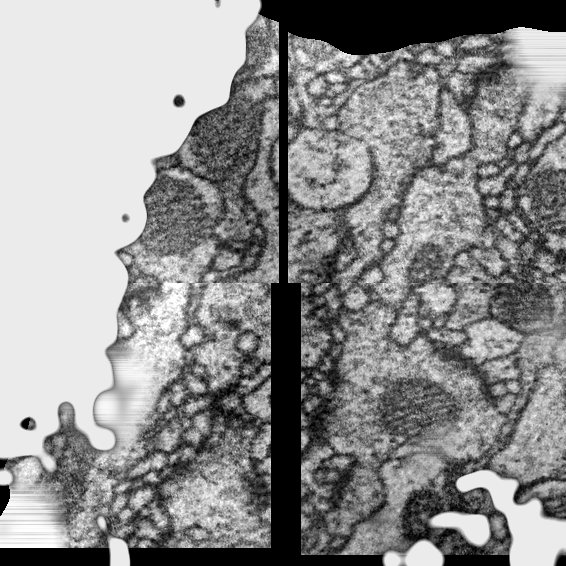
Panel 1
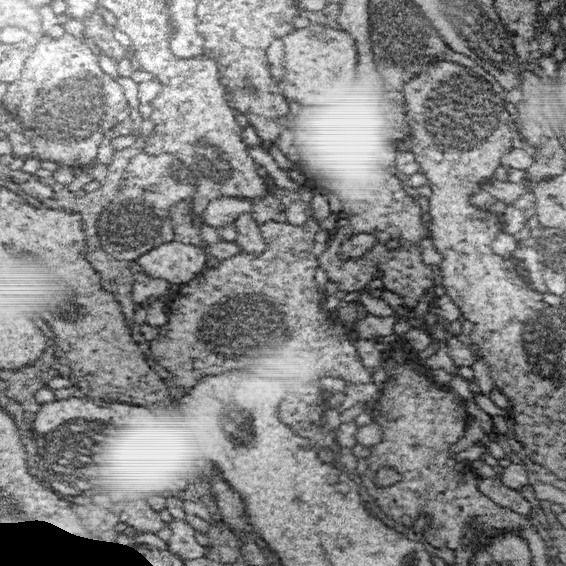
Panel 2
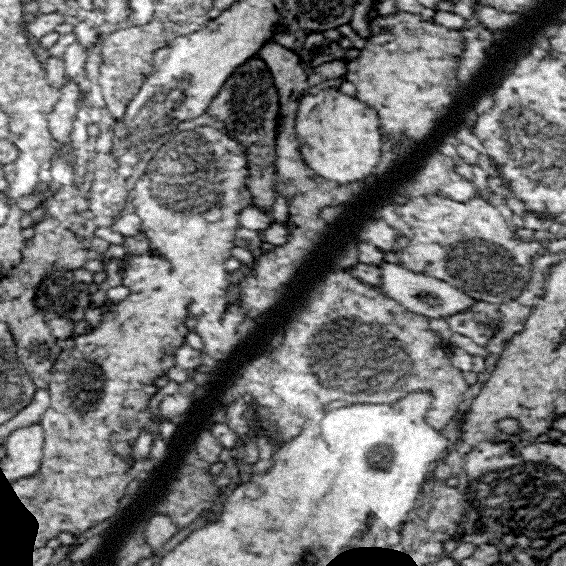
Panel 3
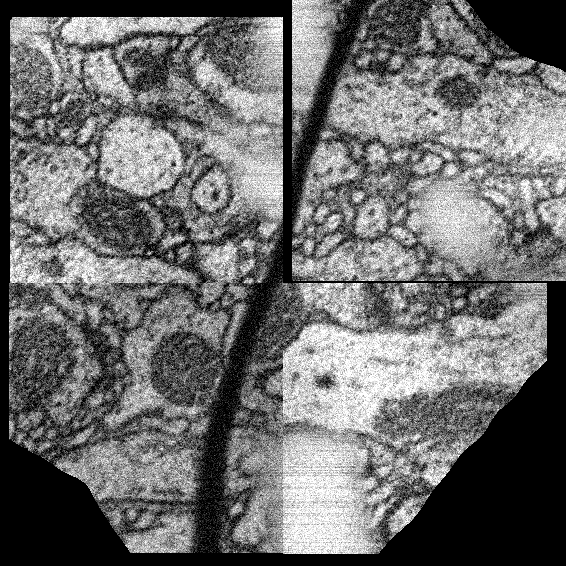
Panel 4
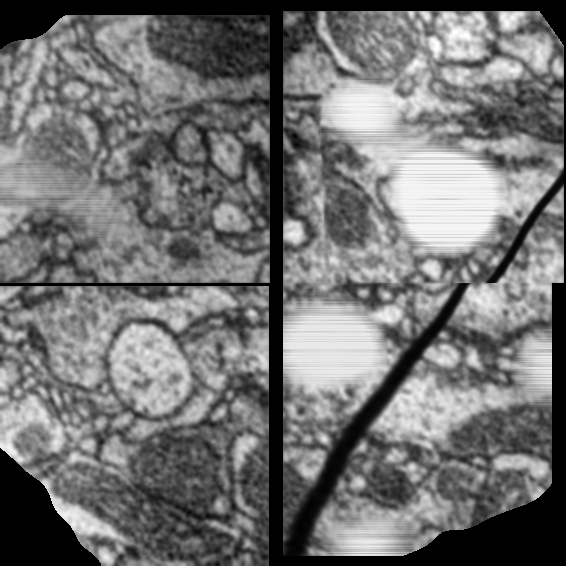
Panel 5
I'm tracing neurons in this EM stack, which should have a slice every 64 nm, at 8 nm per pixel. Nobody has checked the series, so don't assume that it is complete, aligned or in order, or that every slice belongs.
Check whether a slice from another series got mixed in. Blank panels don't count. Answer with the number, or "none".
none

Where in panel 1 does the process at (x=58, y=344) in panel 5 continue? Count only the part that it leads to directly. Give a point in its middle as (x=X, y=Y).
(x=394, y=116)

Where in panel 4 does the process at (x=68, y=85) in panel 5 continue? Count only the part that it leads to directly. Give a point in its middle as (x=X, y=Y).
(x=26, y=419)

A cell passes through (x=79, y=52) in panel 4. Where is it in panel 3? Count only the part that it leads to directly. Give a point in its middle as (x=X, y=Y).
(x=286, y=39)

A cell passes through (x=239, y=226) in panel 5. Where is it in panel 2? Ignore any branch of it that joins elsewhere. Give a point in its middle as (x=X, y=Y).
(x=218, y=213)

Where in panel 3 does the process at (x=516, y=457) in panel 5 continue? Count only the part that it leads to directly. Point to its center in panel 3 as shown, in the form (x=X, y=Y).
(x=24, y=454)

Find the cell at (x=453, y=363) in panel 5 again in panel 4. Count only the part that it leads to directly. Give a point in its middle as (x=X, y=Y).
(x=431, y=162)

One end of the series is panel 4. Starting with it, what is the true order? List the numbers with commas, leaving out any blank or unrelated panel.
4, 3, 2, 1, 5

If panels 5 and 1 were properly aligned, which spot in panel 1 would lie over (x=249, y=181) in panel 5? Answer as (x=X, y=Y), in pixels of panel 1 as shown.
(x=466, y=339)

